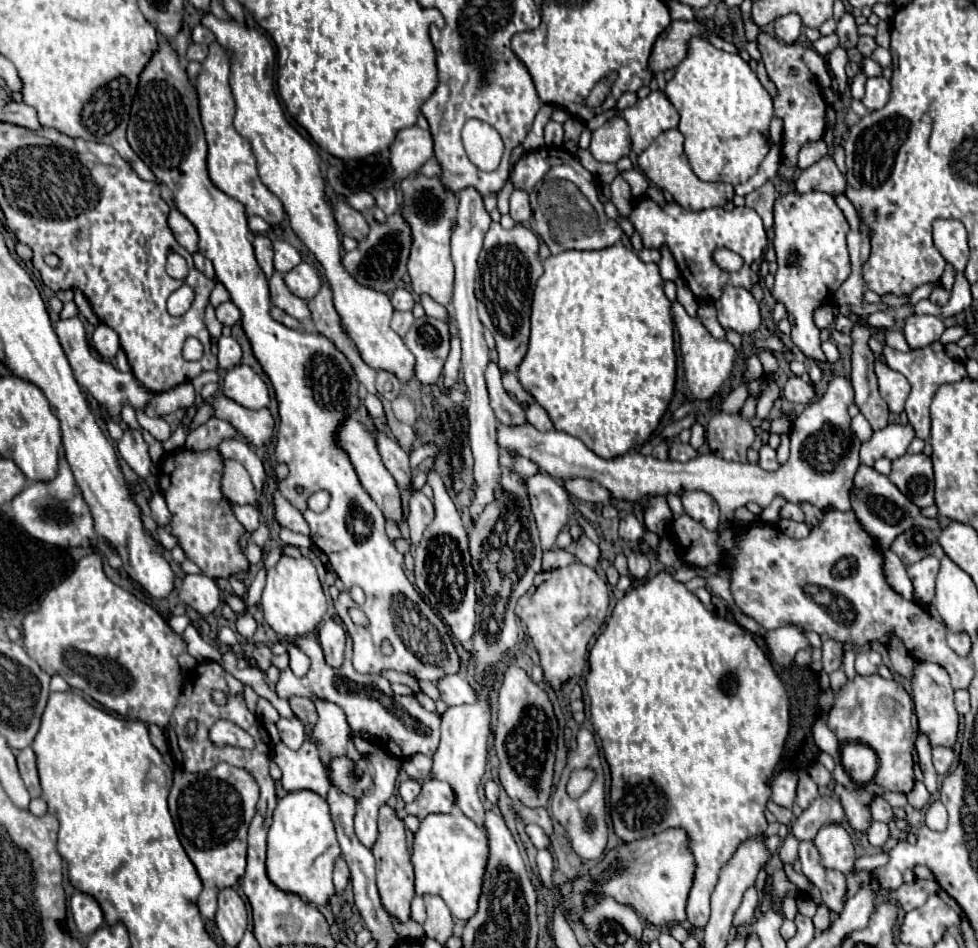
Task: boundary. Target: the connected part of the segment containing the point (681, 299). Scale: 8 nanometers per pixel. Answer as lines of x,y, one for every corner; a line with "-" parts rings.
678,277
676,281
676,289
678,289
678,303
686,309
686,313
688,315
692,315
692,317
696,317
696,309
698,309
698,301
696,301
696,297
692,295
692,291
690,291
690,287
686,285
686,281
682,279
682,277

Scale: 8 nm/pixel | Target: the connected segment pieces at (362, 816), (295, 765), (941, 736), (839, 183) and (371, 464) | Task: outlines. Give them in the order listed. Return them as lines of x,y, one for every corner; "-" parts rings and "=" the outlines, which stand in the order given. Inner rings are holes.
376,749
370,755
360,757
358,761
352,761
348,757
334,757
330,761
330,781
334,787
338,787
342,793
356,799
356,815
354,815
354,831
356,837
366,845
372,847
378,835
378,809
392,797
396,777
400,771
400,761
396,757
390,757
384,749
=
304,741
304,745
298,751
292,751
286,745
278,743
274,747
274,763
282,771
282,785
286,791
310,789
326,797
330,781
326,767
320,761
318,747
314,743
=
918,663
910,683
912,683
914,711
918,717
918,733
924,733
928,737
930,747
942,745
942,747
952,749
956,743
956,737
958,737
960,717
954,707
954,691
952,691
948,673
936,663
=
824,157
806,171
800,173
796,179
796,193
810,193
810,191
824,191
830,195
844,195
846,193
846,179
838,171
832,157
=
348,419
346,425
342,425
342,429
338,429
338,443
342,445
342,449
346,449
346,453
350,455
350,461
358,473
358,479
362,481
362,487
368,491
368,495
376,501
376,505
382,509
386,519
392,519
394,523
400,523
404,517
404,509
402,509
402,497
400,497
400,489
394,481
394,477
388,473
388,469
382,463
382,457
378,453
378,445
376,445
376,435
366,429
360,421
356,419

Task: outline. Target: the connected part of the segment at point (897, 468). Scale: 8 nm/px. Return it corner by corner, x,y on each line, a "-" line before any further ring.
924,453
904,455
892,463
890,481
910,497
918,507
934,505
934,471
932,459

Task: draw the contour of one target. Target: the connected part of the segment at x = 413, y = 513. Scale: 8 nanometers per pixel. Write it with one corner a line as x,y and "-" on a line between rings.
414,491
410,495
408,507
410,507
410,513
408,513
406,521
410,525
410,539
412,539
412,545
418,545
420,539
422,539
424,529
434,519
434,505
428,497
424,497
422,491

